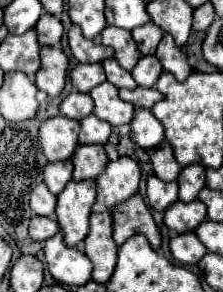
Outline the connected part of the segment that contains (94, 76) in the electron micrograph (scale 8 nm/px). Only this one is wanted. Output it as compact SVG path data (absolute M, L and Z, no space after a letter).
M93 63L93 65L77 65L73 71L71 71L71 81L73 81L73 87L77 91L83 91L83 93L89 93L93 87L101 85L105 79L105 71L99 63Z

